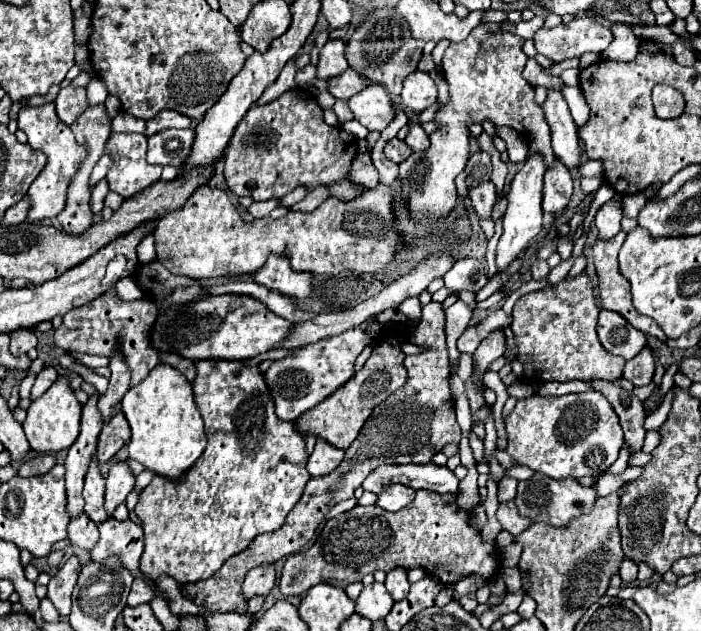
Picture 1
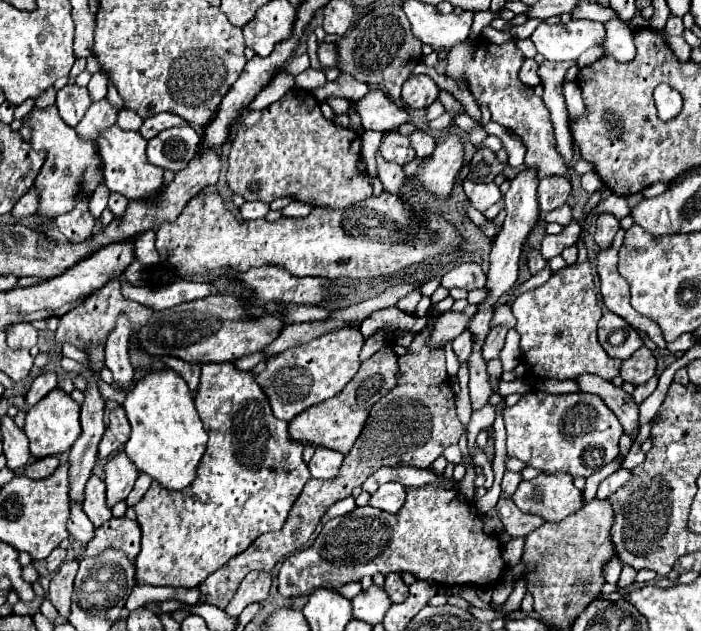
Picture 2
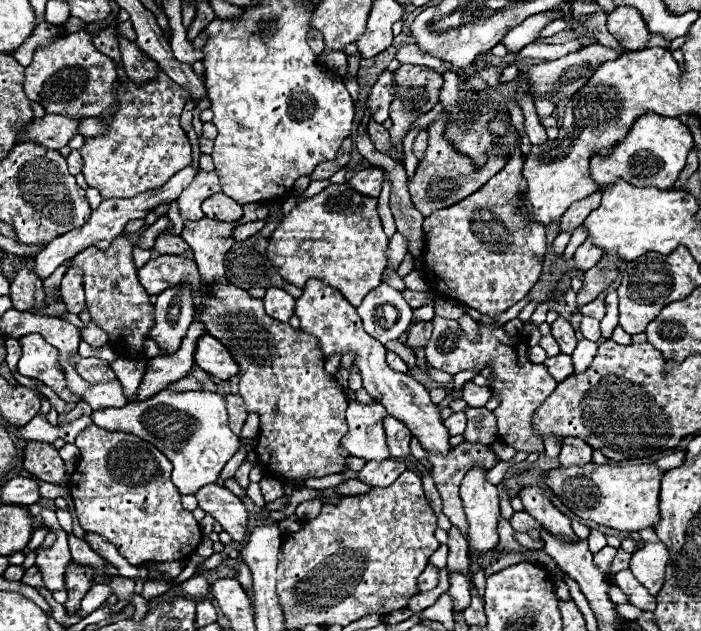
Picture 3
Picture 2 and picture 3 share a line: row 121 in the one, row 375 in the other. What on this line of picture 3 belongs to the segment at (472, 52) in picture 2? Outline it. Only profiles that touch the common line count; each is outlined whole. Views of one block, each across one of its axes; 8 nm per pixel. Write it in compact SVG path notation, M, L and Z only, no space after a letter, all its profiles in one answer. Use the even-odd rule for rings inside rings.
M434 316L432 324L434 324L434 334L426 346L428 364L432 368L448 372L448 374L458 374L464 370L482 370L482 368L490 366L494 375L493 381L492 376L484 378L482 374L476 374L472 378L472 382L478 386L490 386L492 395L500 398L500 405L494 410L494 416L498 420L500 440L518 452L544 454L544 444L534 434L532 414L544 402L544 398L548 398L548 394L554 392L554 386L556 386L556 382L554 382L554 378L550 378L546 366L541 364L547 358L545 350L539 345L528 348L524 338L520 338L518 334L516 336L506 334L504 326L492 326L492 324L484 326L482 324L482 340L470 342L466 338L466 334L460 330L460 324L456 320Z

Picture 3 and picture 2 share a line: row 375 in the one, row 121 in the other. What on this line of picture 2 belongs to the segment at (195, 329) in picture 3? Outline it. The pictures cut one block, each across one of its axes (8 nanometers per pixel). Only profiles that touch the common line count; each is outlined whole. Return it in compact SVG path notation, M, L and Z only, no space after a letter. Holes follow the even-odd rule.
M156 114L156 116L144 120L144 126L140 128L140 134L148 140L148 138L156 136L158 132L162 132L162 130L166 130L166 128L184 126L184 124L186 124L186 120L184 120L184 118L178 118L176 114Z

